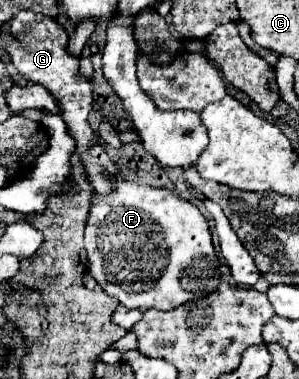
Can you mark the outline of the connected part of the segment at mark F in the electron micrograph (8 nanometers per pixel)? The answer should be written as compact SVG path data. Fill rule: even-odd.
M115 184L107 196L91 194L91 210L85 226L87 268L99 286L127 308L173 310L189 300L211 294L219 284L219 258L215 254L209 222L197 206L169 190L143 184Z

